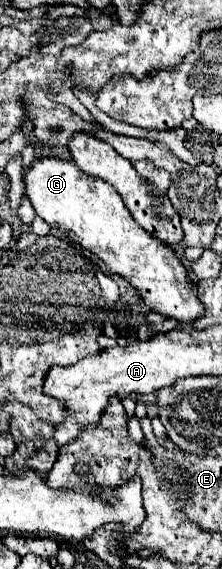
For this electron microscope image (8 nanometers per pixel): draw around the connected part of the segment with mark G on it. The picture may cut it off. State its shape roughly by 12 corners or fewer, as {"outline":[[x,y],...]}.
{"outline":[[34,161],[26,197],[150,311],[186,325],[204,303],[174,249],[110,183]]}

